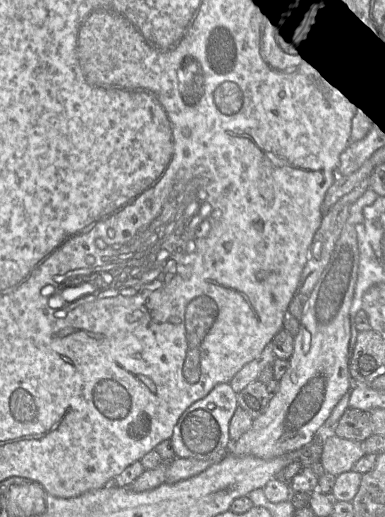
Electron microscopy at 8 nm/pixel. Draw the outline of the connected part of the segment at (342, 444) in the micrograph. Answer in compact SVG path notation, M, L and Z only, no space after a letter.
M333 431L325 434L321 462L326 472L338 476L350 471L364 455L361 442L340 438Z

